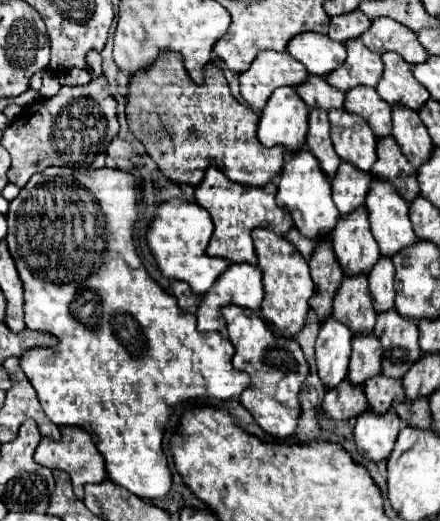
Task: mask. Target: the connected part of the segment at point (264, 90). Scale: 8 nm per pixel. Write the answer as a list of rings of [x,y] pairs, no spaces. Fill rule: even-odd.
[[[268,49],[268,51],[258,53],[258,57],[252,61],[252,65],[250,65],[250,69],[246,73],[240,73],[240,93],[242,93],[244,101],[252,107],[252,111],[260,113],[262,111],[262,105],[268,101],[270,93],[276,87],[282,87],[282,85],[294,87],[294,85],[302,83],[306,77],[308,77],[306,67],[300,65],[298,61],[294,61],[286,51],[276,53],[276,51]]]

